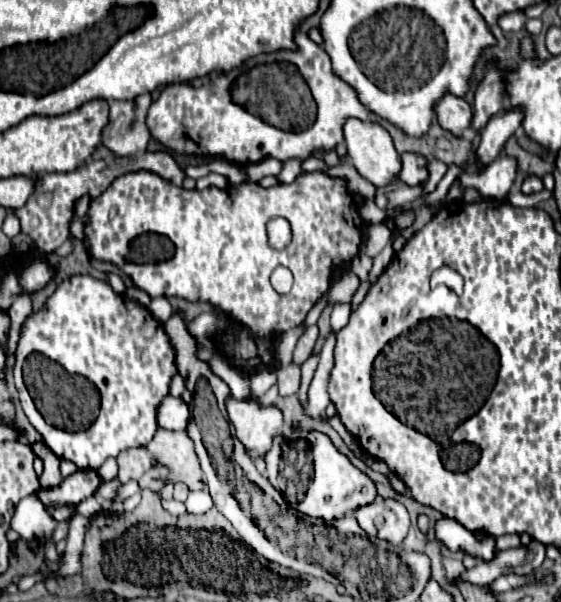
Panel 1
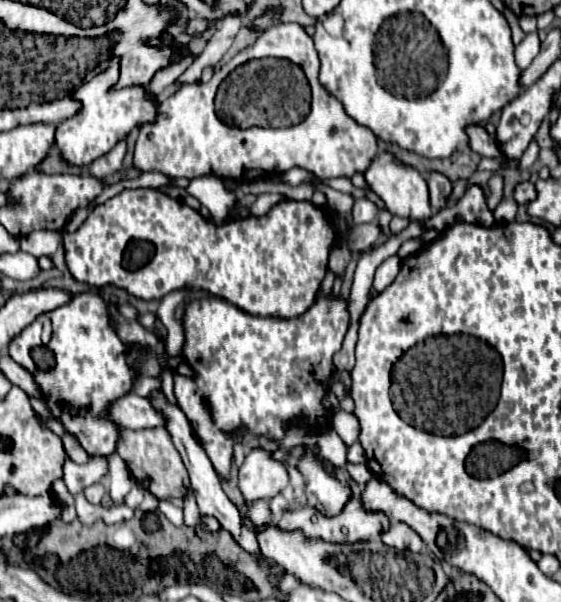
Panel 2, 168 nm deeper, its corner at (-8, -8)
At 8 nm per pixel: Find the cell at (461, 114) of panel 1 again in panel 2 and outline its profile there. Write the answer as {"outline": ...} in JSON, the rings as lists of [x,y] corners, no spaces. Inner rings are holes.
{"outline":[[[474,125],[474,129],[470,129],[470,147],[476,153],[480,153],[482,157],[500,157],[502,155],[496,141],[480,125]]]}

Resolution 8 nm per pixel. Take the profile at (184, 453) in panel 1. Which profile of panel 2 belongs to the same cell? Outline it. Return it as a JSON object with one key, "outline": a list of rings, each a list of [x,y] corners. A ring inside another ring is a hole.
{"outline":[[[120,427],[118,453],[126,461],[132,477],[138,483],[142,483],[144,489],[154,493],[158,499],[166,499],[166,497],[184,499],[188,493],[192,493],[190,481],[188,481],[188,471],[182,463],[182,457],[178,457],[178,451],[174,449],[174,443],[170,441],[170,435],[166,433],[166,429],[154,427],[154,429],[132,431],[132,429]]]}

